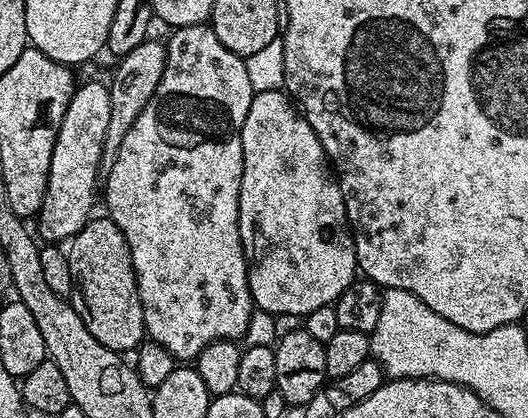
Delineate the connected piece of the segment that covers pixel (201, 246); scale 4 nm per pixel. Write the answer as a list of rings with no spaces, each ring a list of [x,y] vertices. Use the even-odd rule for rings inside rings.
[[[194,24],[193,26],[185,26],[184,28],[174,29],[170,33],[172,36],[165,40],[167,50],[167,61],[165,62],[165,70],[161,74],[161,82],[157,86],[157,90],[153,94],[153,98],[149,98],[149,102],[145,106],[145,110],[141,110],[141,114],[137,118],[137,122],[133,122],[133,130],[129,130],[129,134],[125,134],[125,142],[121,142],[121,150],[117,150],[117,162],[113,162],[113,170],[105,177],[105,188],[107,184],[107,212],[106,215],[121,230],[121,234],[125,234],[125,242],[129,242],[129,254],[133,258],[133,270],[137,278],[137,286],[139,287],[139,297],[141,298],[141,310],[145,318],[145,326],[147,327],[146,335],[152,340],[156,340],[161,346],[165,346],[165,350],[169,350],[169,354],[173,354],[176,361],[191,362],[197,354],[201,354],[201,350],[205,350],[205,346],[209,346],[209,342],[217,342],[218,340],[238,341],[246,334],[246,327],[249,326],[251,311],[253,305],[251,303],[251,291],[249,290],[249,282],[247,281],[248,262],[247,255],[243,252],[243,243],[241,242],[241,230],[239,229],[239,195],[241,194],[241,174],[243,173],[243,149],[241,148],[241,126],[245,126],[245,114],[249,114],[249,106],[252,98],[255,97],[253,86],[249,86],[249,70],[244,57],[233,54],[233,50],[229,50],[225,46],[221,46],[221,38],[217,38],[215,31],[207,24]]]

